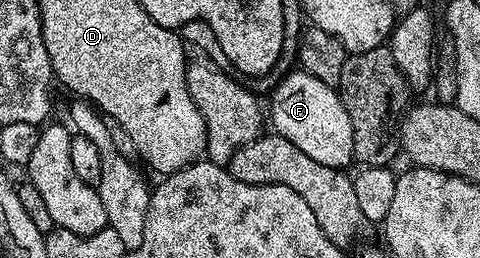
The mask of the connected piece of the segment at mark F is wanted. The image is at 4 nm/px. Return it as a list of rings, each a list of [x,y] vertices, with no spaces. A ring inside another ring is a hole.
[[[294,69],[280,76],[277,88],[267,103],[267,115],[273,118],[272,130],[283,136],[295,149],[303,149],[311,161],[319,161],[319,165],[348,168],[353,158],[353,130],[351,119],[347,117],[347,109],[343,109],[340,94],[328,87],[323,81],[311,77],[311,73]]]

